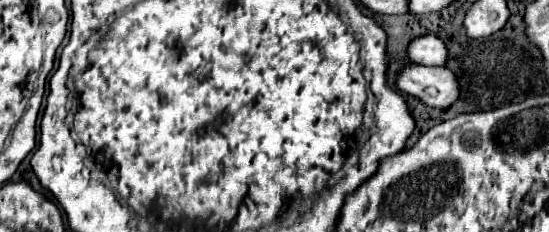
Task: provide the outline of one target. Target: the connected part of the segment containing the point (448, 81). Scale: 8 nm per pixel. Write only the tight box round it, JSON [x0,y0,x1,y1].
[396,66,460,110]

